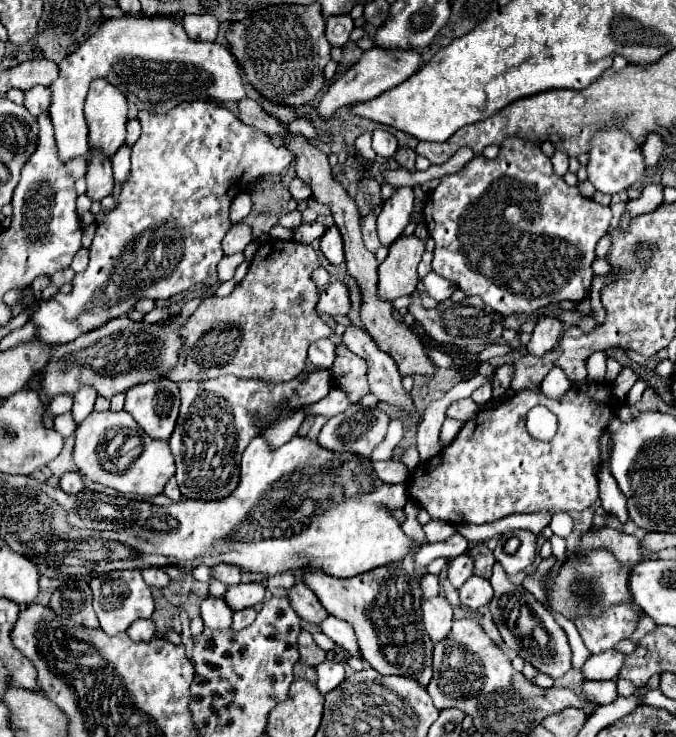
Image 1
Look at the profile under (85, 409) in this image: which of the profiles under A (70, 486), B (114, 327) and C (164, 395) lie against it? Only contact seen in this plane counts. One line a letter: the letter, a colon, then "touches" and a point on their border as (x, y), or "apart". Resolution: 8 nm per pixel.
A: apart
B: touches (87, 385)
C: apart

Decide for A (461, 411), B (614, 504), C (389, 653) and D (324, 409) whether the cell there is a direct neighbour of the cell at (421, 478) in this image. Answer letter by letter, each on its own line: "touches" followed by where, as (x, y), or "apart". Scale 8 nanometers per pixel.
A: touches (473, 415)
B: touches (597, 479)
C: touches (415, 501)
D: apart

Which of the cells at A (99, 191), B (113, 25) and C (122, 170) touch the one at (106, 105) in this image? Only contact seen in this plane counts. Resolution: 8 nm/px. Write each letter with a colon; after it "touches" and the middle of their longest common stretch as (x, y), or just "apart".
A: touches (102, 153)
B: touches (86, 96)
C: touches (117, 149)

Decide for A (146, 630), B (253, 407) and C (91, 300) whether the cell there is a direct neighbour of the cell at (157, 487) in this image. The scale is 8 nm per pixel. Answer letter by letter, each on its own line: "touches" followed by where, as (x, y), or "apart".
A: apart
B: touches (173, 456)
C: apart

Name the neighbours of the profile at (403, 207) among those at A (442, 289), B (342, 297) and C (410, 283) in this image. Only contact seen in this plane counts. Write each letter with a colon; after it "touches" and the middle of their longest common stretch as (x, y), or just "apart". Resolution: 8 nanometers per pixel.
A: apart
B: apart
C: touches (395, 240)

